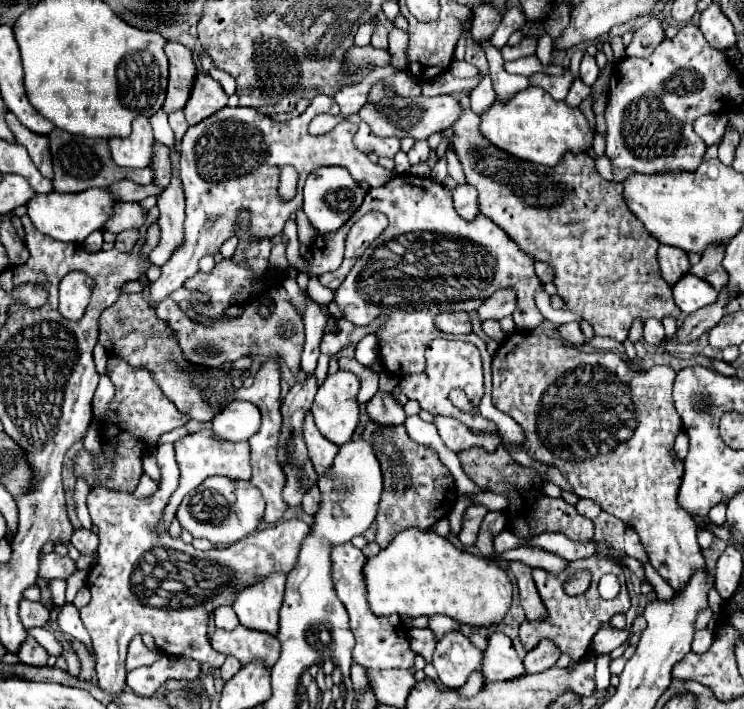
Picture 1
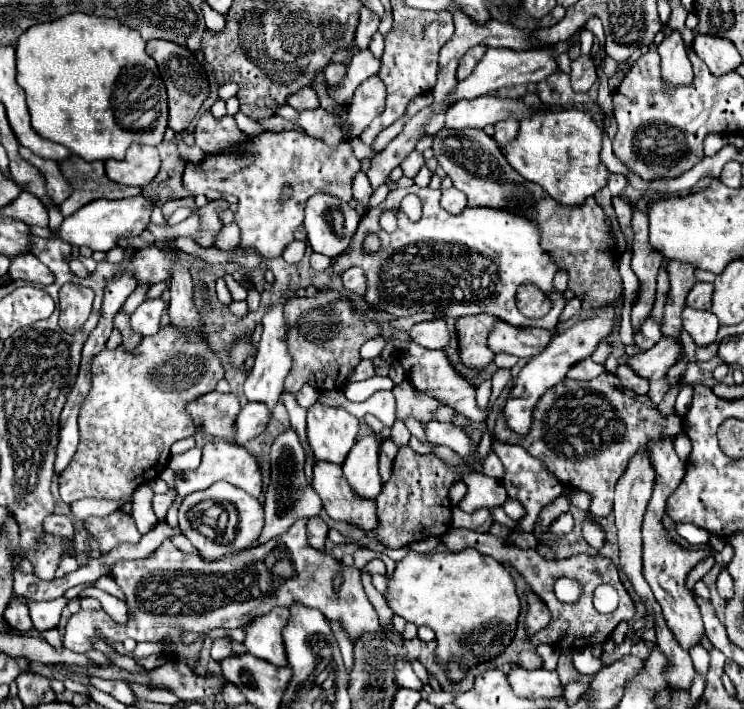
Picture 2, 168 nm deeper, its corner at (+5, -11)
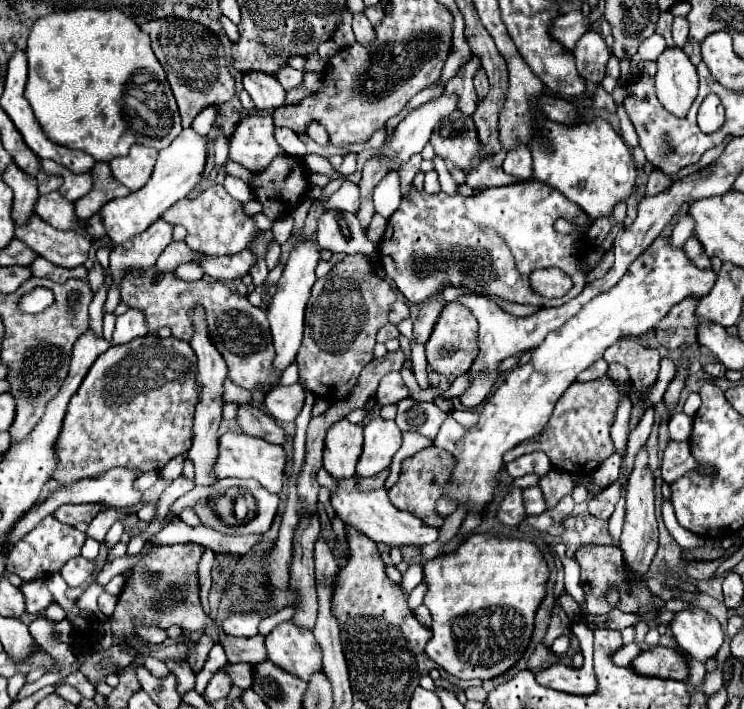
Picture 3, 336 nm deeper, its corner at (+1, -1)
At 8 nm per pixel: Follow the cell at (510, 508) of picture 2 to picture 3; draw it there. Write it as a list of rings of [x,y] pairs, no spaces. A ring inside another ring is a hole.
[[[539,487],[523,489],[523,505],[525,505],[527,515],[539,515],[539,513],[543,513],[547,509],[543,493],[541,493]]]

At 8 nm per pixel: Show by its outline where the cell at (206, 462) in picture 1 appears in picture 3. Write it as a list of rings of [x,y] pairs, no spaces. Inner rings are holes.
[[[225,433],[219,437],[219,455],[213,465],[215,477],[237,477],[237,479],[255,479],[269,493],[279,493],[283,483],[285,469],[285,451],[281,445],[273,445],[265,439],[251,437],[245,433]]]

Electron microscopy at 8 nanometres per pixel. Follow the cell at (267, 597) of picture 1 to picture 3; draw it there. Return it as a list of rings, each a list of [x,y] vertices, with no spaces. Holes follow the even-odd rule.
[[[293,621],[279,623],[265,637],[265,647],[267,657],[275,665],[303,677],[305,681],[315,673],[315,669],[321,669],[321,649],[313,631],[299,627]]]

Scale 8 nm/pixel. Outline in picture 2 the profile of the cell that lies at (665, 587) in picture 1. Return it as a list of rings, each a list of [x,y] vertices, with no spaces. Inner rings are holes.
[[[697,645],[697,647],[693,647],[693,649],[689,651],[689,655],[691,655],[691,659],[693,659],[693,665],[695,665],[697,673],[699,673],[703,679],[707,679],[707,671],[709,671],[709,653],[703,649],[703,645]]]

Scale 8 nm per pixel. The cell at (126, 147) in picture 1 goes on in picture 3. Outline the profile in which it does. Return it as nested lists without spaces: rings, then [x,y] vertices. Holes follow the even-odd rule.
[[[133,145],[127,155],[115,157],[109,165],[111,165],[113,177],[119,183],[127,185],[131,191],[137,191],[151,177],[155,161],[157,161],[157,149],[145,147],[145,145]]]

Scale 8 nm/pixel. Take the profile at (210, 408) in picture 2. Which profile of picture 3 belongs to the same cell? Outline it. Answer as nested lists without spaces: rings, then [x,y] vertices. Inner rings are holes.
[[[249,403],[237,405],[237,423],[245,435],[261,437],[269,443],[279,443],[279,445],[285,441],[285,433],[275,423],[275,419]]]

